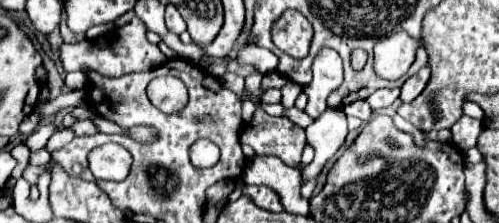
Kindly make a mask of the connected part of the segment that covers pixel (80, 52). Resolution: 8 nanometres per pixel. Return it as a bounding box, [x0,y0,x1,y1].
[60,17,166,77]

